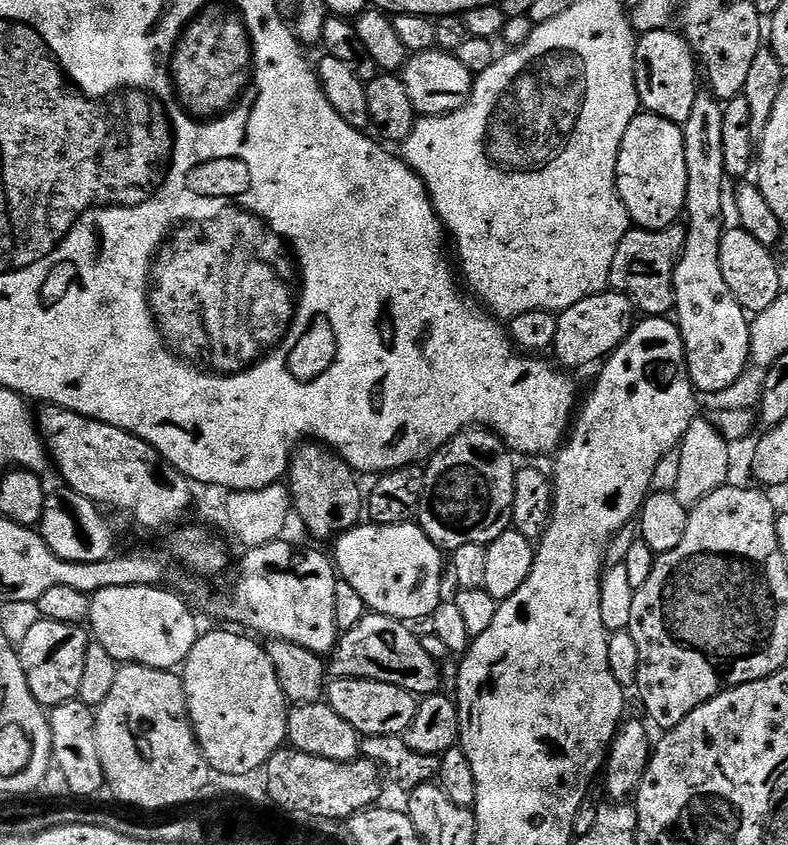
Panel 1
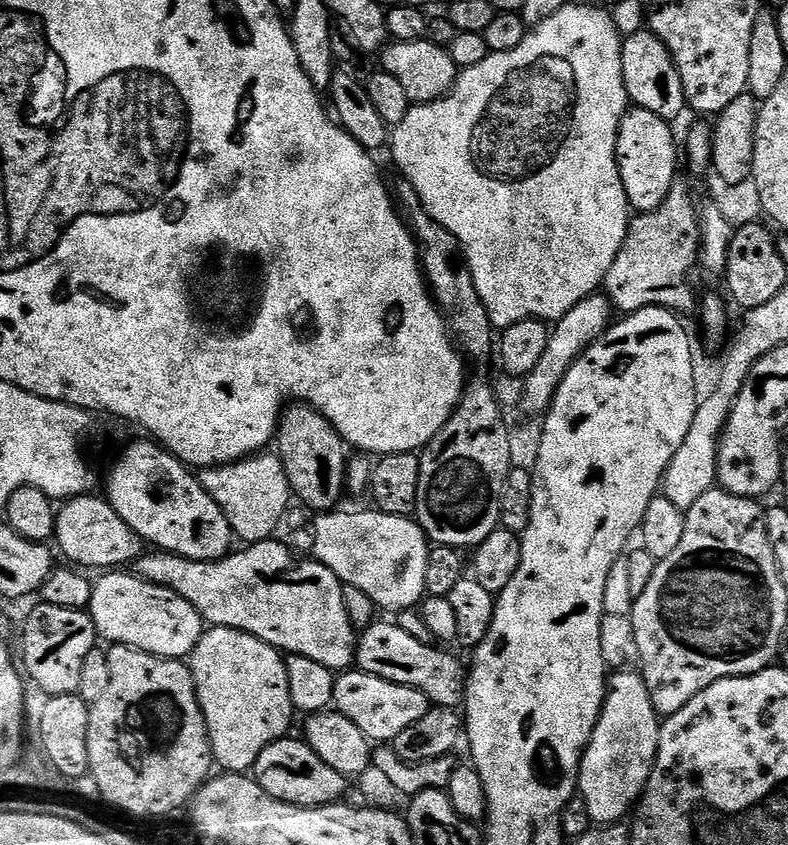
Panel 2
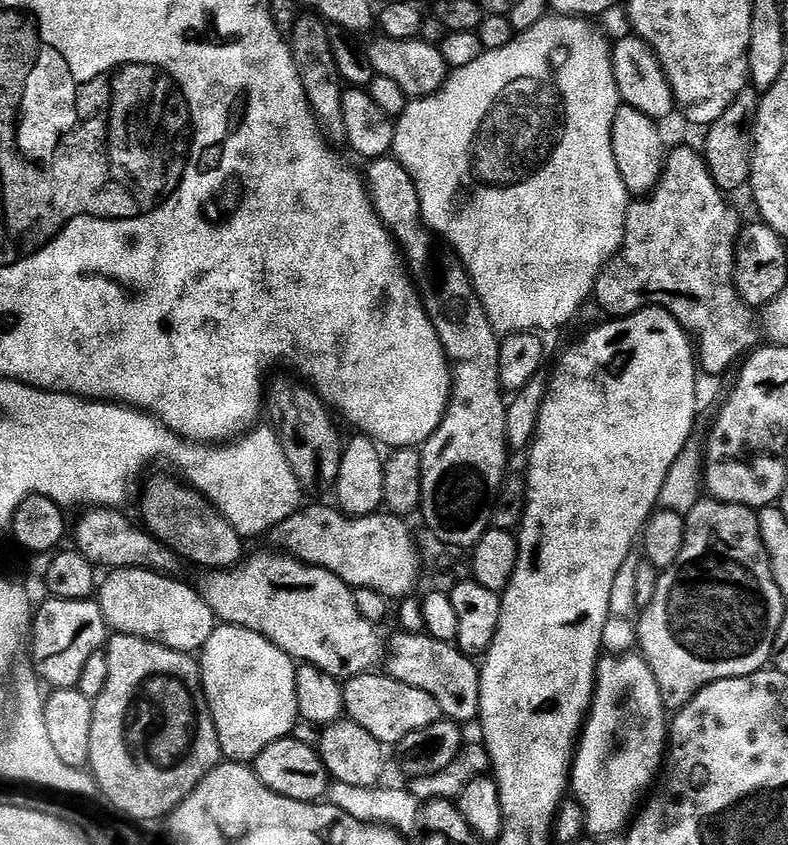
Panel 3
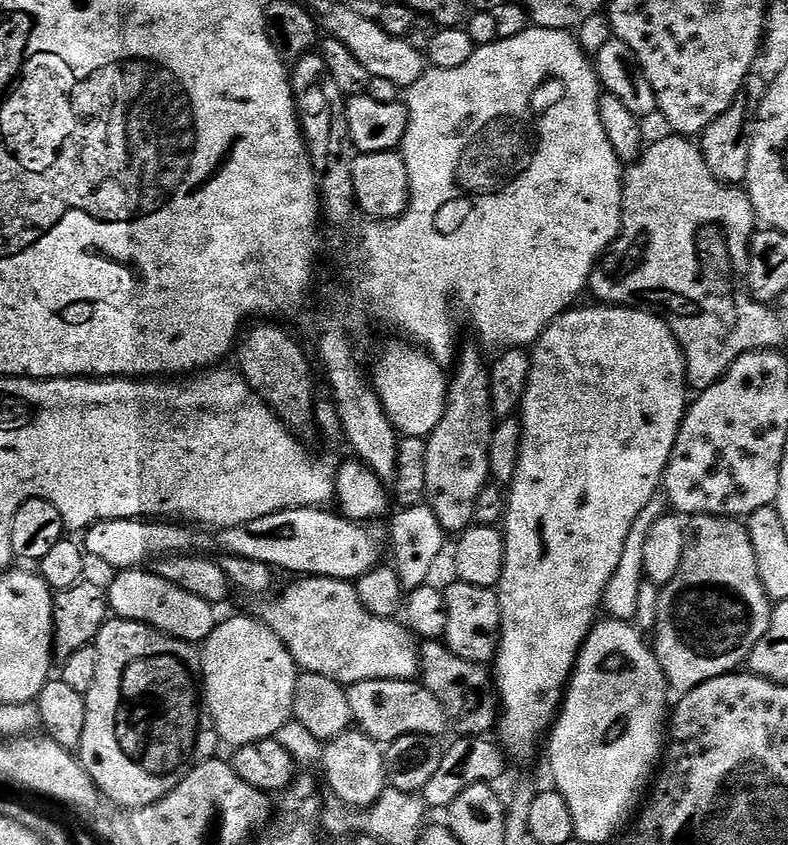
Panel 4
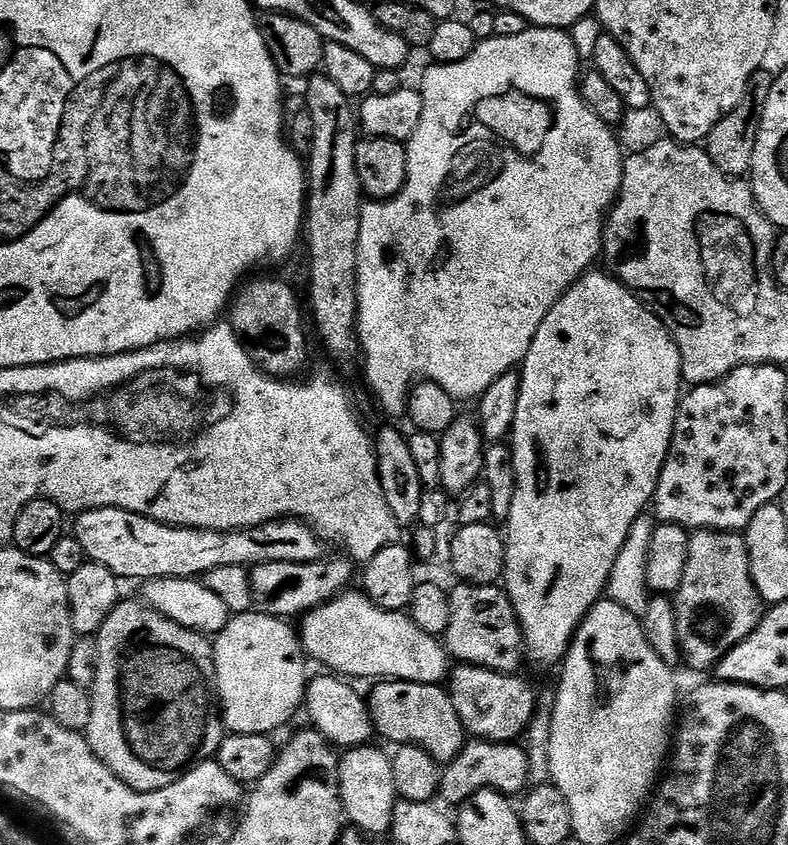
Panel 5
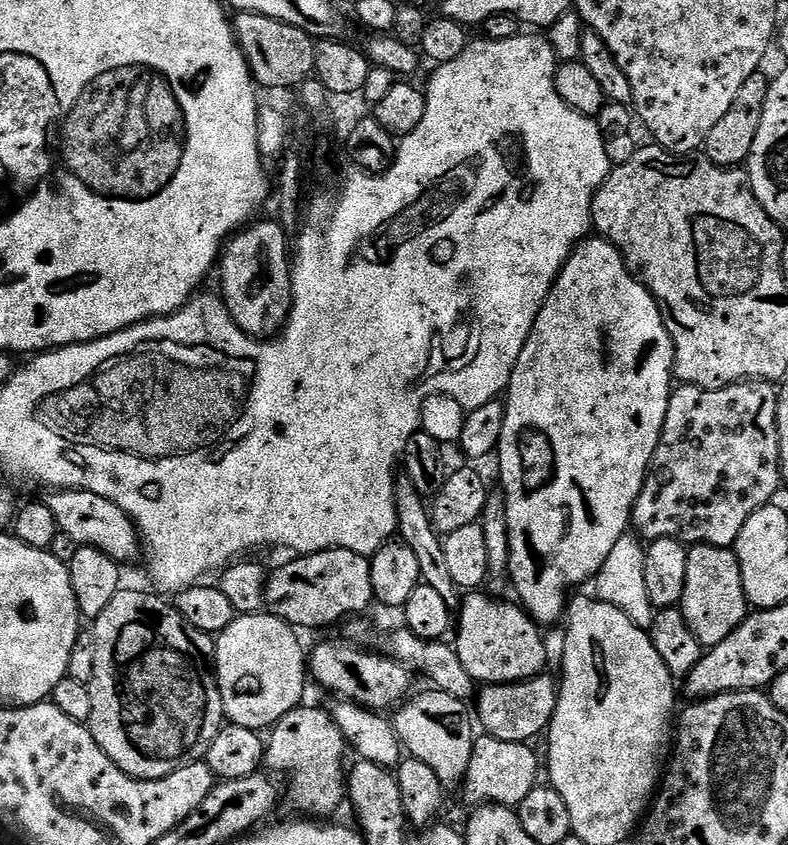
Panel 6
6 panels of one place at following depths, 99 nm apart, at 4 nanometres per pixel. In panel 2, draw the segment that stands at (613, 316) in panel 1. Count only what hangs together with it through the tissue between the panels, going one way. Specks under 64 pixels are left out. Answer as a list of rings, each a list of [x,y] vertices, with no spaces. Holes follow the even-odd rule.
[[[597,294],[578,302],[578,306],[574,306],[574,310],[570,310],[563,318],[555,321],[548,337],[546,354],[542,358],[542,362],[533,370],[532,375],[523,381],[526,415],[540,418],[547,413],[562,378],[566,378],[572,364],[608,331],[614,320],[612,312],[614,313],[614,305],[607,295]]]

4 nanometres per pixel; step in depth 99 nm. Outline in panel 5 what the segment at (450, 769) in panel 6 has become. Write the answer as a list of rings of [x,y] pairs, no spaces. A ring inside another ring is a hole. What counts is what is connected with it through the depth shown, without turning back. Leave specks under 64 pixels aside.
[[[385,679],[366,696],[368,717],[377,737],[389,740],[392,746],[413,744],[426,750],[443,766],[464,749],[466,733],[452,700],[440,684],[419,684],[408,680]]]

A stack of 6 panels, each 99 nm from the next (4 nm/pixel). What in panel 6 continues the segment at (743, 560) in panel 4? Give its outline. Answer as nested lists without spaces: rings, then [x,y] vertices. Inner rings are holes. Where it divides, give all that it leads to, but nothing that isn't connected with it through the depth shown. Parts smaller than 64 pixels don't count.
[[[694,544],[688,549],[688,565],[686,566],[686,590],[682,590],[682,598],[678,605],[686,618],[686,626],[698,638],[705,650],[718,646],[750,614],[750,605],[742,586],[742,570],[738,566],[738,558],[732,548],[719,548],[709,544]]]

